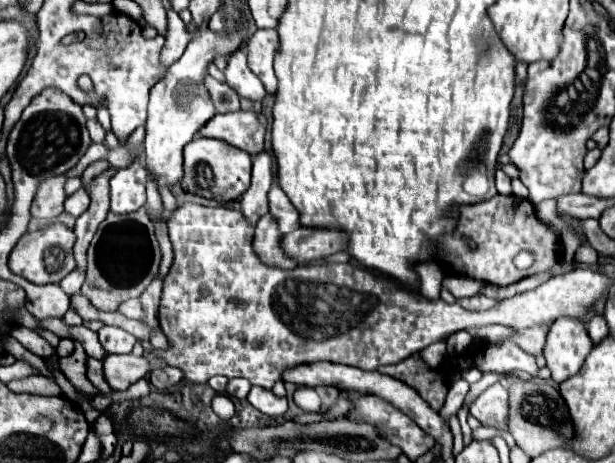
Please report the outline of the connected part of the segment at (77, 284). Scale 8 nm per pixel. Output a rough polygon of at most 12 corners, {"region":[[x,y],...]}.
{"region":[[71,271],[59,285],[65,293],[79,293],[85,273]]}

